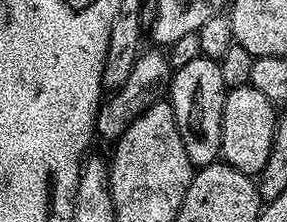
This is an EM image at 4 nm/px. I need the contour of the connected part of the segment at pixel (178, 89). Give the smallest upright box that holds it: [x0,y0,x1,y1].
[168,58,228,168]

